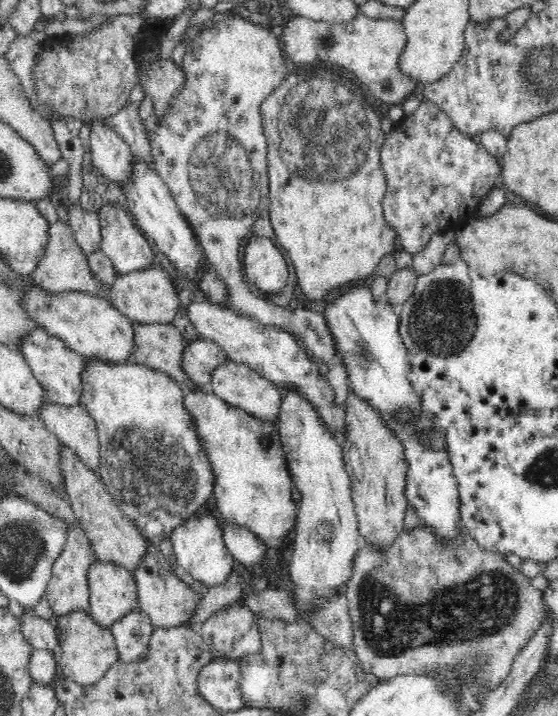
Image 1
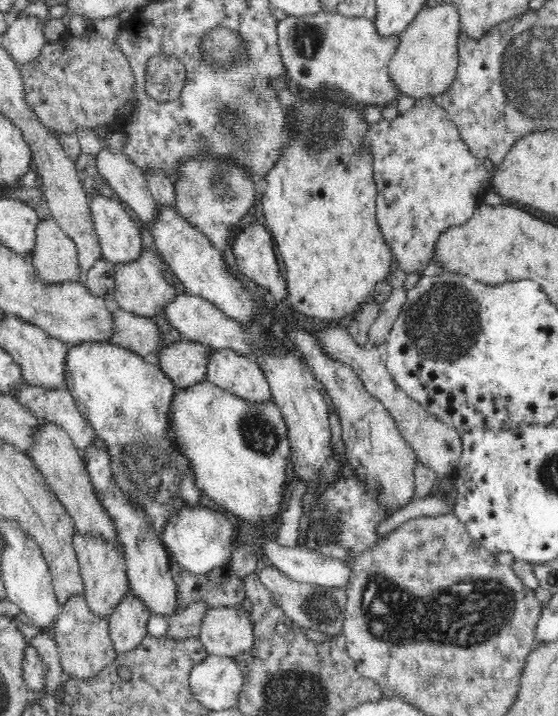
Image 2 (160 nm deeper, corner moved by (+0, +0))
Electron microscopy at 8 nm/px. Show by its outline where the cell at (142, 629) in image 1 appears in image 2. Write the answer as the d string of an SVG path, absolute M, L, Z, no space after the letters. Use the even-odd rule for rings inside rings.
M132 589L108 615L109 635L118 653L134 650L146 633L146 622L150 618L149 608L133 594Z

